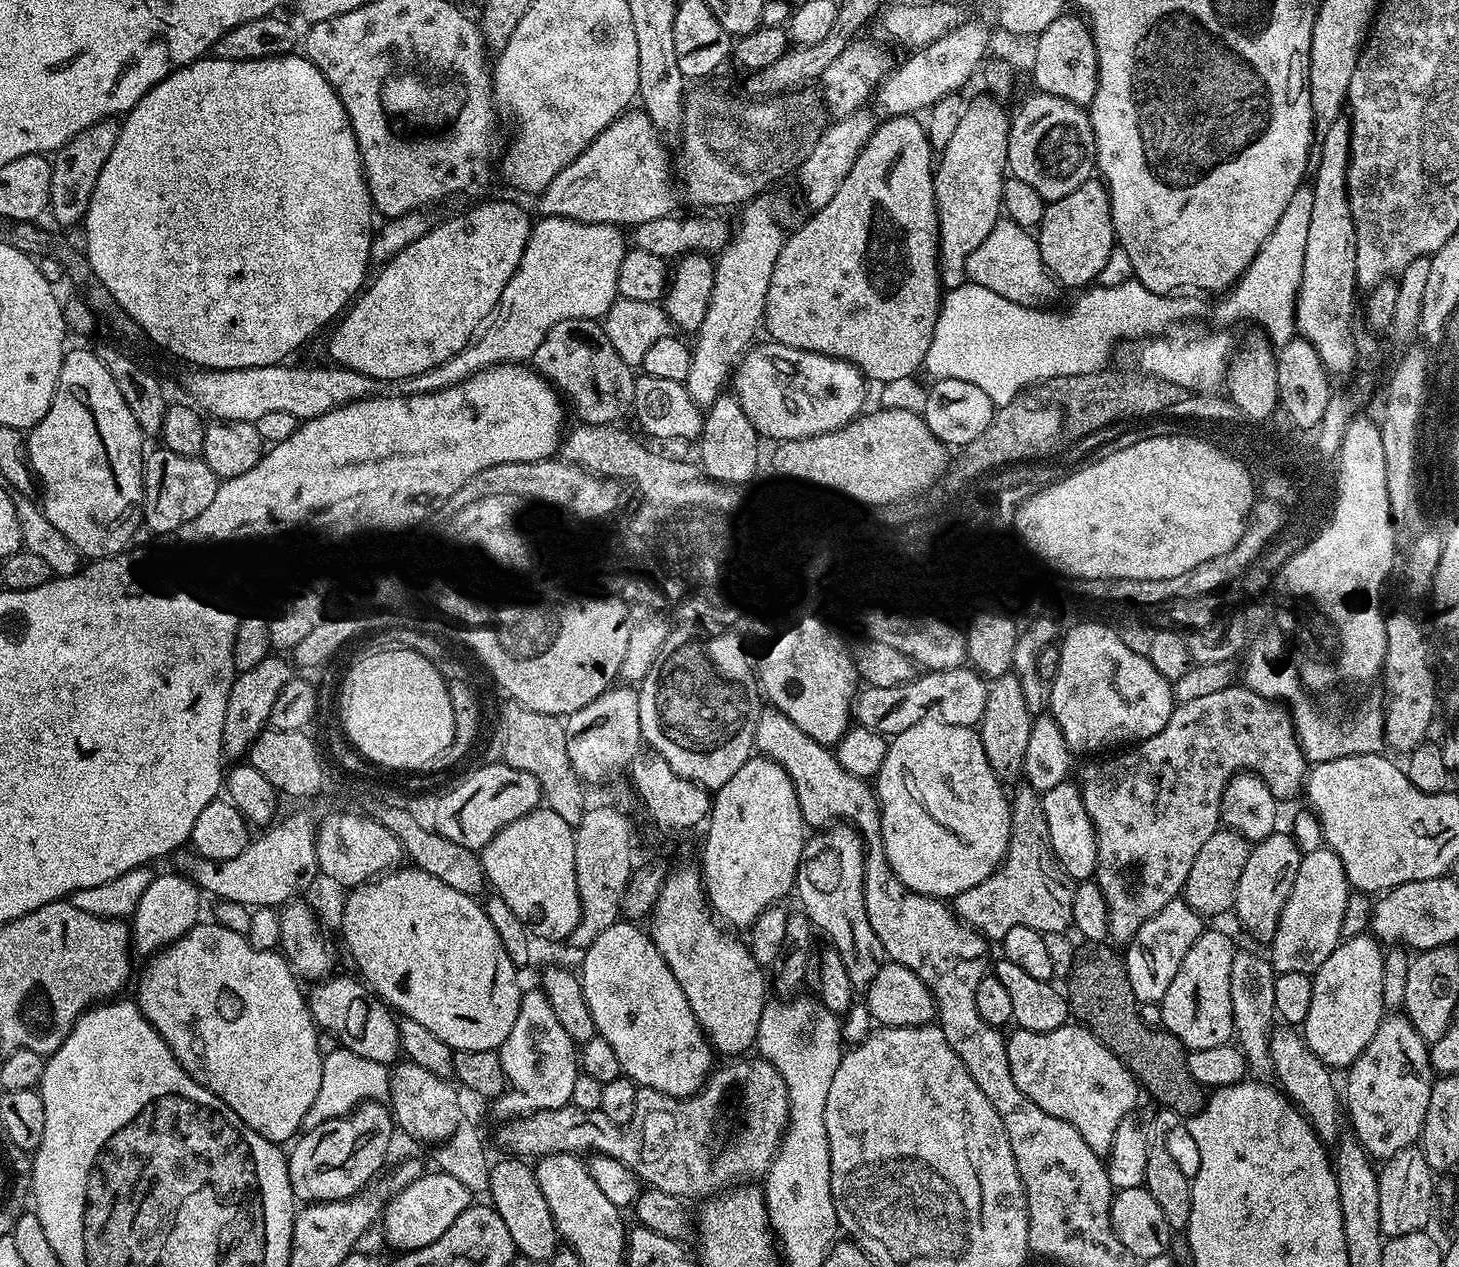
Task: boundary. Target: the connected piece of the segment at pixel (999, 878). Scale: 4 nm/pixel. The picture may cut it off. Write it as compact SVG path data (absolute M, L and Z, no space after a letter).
M1025 782L1016 785L1018 785L1016 793L1013 791L1010 796L1012 805L1010 842L1004 855L1004 863L990 874L990 878L978 882L978 886L970 886L970 890L955 896L950 904L952 911L961 922L969 924L975 932L983 934L984 939L989 942L1003 941L1004 935L1008 931L1014 930L1014 926L1030 926L1030 930L1038 930L1043 933L1067 933L1073 927L1072 896L1074 888L1066 879L1064 869L1057 862L1054 850L1050 846L1050 829L1046 827L1046 810L1041 793L1036 792L1031 785Z

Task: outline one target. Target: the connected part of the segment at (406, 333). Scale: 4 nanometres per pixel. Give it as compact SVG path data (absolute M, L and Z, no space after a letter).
M487 200L473 203L476 205L469 212L462 213L461 216L452 216L449 220L442 221L441 224L437 223L426 235L418 238L418 242L410 242L410 246L406 246L406 250L394 254L394 258L390 258L379 269L380 273L376 277L374 277L375 275L371 277L367 287L357 295L347 311L343 313L339 323L331 329L331 332L333 332L332 337L328 340L328 356L332 359L329 361L333 365L353 368L362 374L373 376L375 380L386 380L389 382L411 380L413 376L429 372L432 368L437 368L439 364L446 363L450 358L454 358L454 354L458 354L467 344L472 343L478 329L496 309L498 298L502 298L502 290L506 290L506 282L510 282L510 278L518 270L533 226L533 221L531 219L528 220L527 214L518 205L511 204L508 200Z

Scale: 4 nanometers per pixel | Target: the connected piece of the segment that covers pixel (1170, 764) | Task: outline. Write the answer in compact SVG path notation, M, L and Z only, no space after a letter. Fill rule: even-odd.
M1233 686L1226 690L1218 690L1215 694L1206 694L1202 698L1190 698L1190 702L1182 702L1176 704L1170 714L1170 722L1166 722L1166 726L1162 726L1162 730L1158 730L1158 734L1154 734L1150 738L1139 741L1129 752L1124 752L1121 756L1112 756L1109 760L1096 760L1100 758L1092 758L1089 764L1084 764L1080 768L1080 777L1078 783L1080 786L1080 793L1082 794L1082 802L1086 802L1086 814L1090 814L1090 822L1096 831L1096 845L1098 846L1098 858L1096 859L1096 874L1094 877L1095 884L1102 890L1102 898L1106 898L1106 906L1108 907L1108 935L1114 941L1124 940L1123 942L1130 942L1136 936L1136 931L1142 926L1142 922L1146 922L1150 918L1154 918L1154 914L1158 914L1158 910L1162 910L1162 906L1166 906L1166 902L1177 899L1184 891L1184 883L1190 874L1190 866L1194 866L1194 858L1198 858L1198 850L1202 850L1202 845L1206 842L1206 838L1210 838L1210 834L1214 834L1217 828L1221 827L1222 821L1220 818L1220 803L1222 802L1222 790L1226 790L1226 782L1235 772L1254 772L1262 778L1262 782L1266 782L1266 786L1270 786L1270 794L1274 794L1277 802L1284 802L1284 800L1292 800L1296 795L1303 793L1306 788L1306 777L1310 771L1310 765L1304 752L1300 749L1300 739L1296 737L1296 728L1292 725L1292 714L1288 711L1283 703L1267 700L1262 698L1262 694L1254 694L1254 690L1245 688L1243 686Z

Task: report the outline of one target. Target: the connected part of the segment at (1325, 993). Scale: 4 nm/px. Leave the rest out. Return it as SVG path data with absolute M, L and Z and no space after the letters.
M1371 934L1341 940L1311 977L1314 998L1310 998L1310 1014L1302 1025L1302 1037L1309 1050L1329 1069L1347 1069L1366 1050L1374 1030L1378 1030L1386 1011L1383 1008L1383 964L1385 949Z

